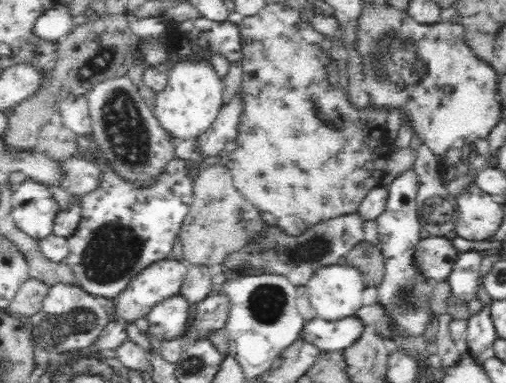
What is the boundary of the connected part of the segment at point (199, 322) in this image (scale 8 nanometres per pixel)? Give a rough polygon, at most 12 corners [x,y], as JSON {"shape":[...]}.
{"shape":[[209,295],[197,303],[197,314],[185,336],[207,338],[224,329],[227,299]]}

